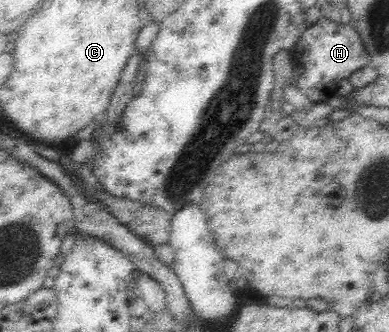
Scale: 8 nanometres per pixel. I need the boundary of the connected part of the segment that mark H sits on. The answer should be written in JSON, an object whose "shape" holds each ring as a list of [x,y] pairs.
{"shape":[[[323,18],[305,30],[290,53],[297,63],[306,68],[306,73],[295,81],[297,88],[301,89],[313,104],[332,97],[340,79],[347,78],[353,72],[371,64],[371,57],[360,35],[350,25],[337,25]]]}

